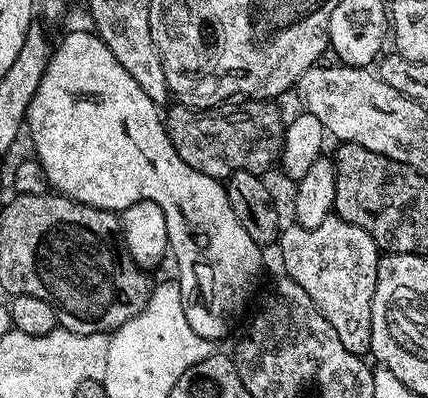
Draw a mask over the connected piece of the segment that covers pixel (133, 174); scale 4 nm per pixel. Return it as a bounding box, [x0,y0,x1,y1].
[25,32,263,343]

